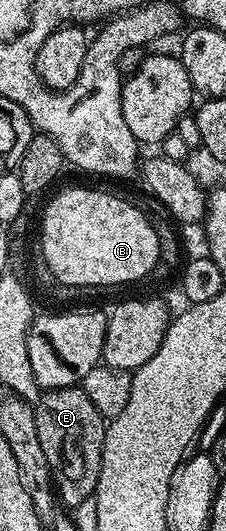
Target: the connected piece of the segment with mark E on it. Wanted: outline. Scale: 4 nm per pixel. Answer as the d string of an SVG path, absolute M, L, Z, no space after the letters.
M70 387L68 389L51 389L40 394L33 410L35 427L39 431L39 443L43 443L43 452L47 455L47 463L51 467L53 484L60 504L81 505L85 500L92 498L97 491L99 471L101 470L101 452L105 442L106 418L87 399L84 388Z

